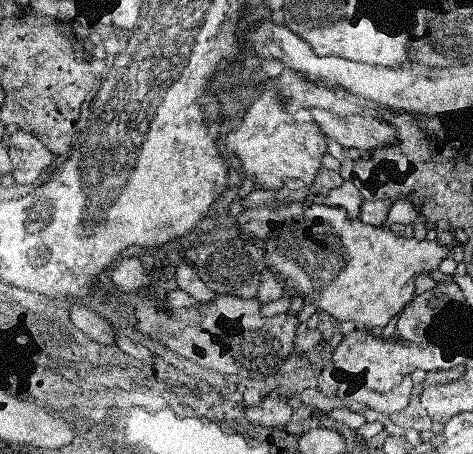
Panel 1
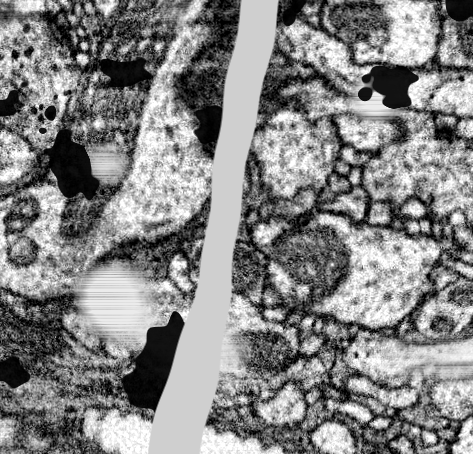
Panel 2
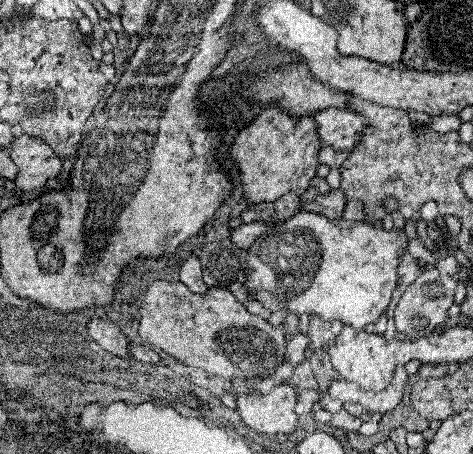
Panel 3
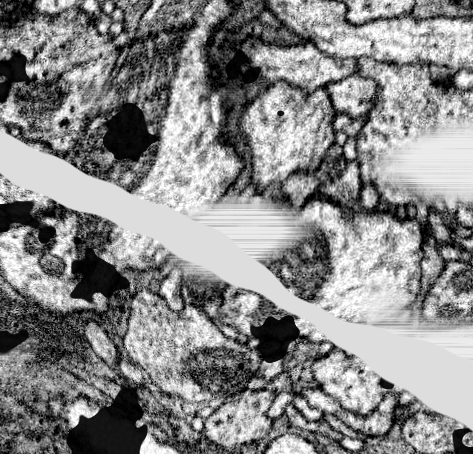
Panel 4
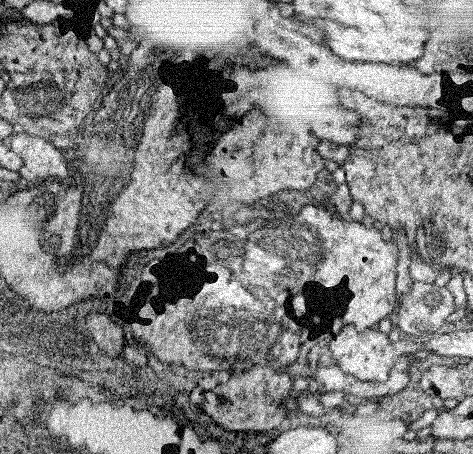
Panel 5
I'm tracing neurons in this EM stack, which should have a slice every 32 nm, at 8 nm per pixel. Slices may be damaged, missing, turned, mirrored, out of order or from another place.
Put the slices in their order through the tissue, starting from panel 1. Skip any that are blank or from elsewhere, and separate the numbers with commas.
1, 2, 3, 4, 5

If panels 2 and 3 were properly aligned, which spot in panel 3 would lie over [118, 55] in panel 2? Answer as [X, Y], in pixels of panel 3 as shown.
[142, 70]

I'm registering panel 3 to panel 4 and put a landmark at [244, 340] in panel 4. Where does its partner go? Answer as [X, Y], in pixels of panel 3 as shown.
[267, 317]

